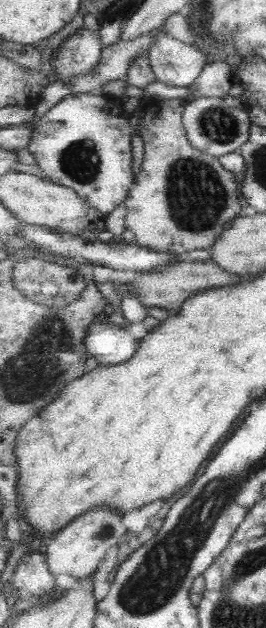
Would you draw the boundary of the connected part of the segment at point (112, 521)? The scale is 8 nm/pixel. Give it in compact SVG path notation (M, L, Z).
M94 508L94 512L80 516L47 541L46 558L52 574L69 574L79 581L94 575L101 568L109 550L118 546L118 540L126 535L122 516L117 510Z

